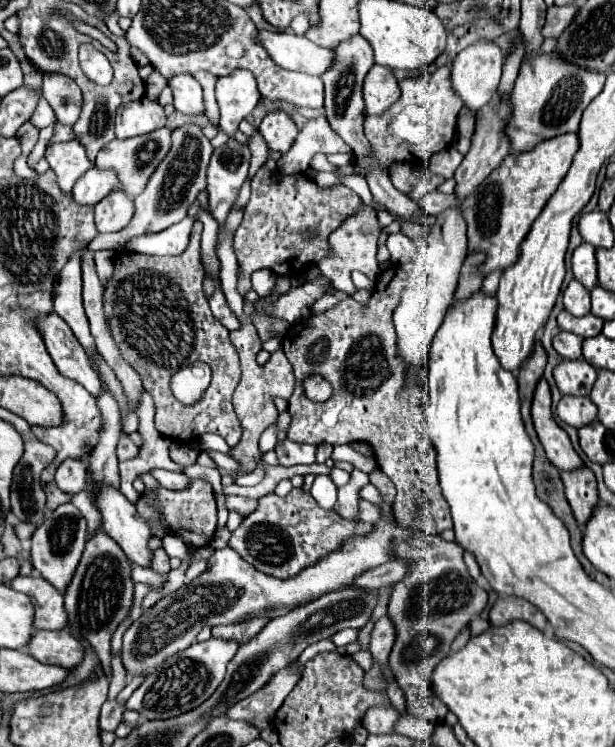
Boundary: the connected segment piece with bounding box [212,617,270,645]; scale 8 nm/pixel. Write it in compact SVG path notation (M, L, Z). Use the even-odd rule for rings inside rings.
M254 617L242 623L234 623L234 625L226 625L226 627L214 627L212 629L212 637L218 639L226 639L226 641L236 641L238 645L248 643L256 633L260 633L266 625L268 625L268 617Z

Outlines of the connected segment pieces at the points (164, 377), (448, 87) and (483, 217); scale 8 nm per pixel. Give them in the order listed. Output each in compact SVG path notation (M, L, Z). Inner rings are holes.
M196 221L190 233L190 243L184 253L170 257L152 257L144 253L120 253L114 261L114 275L104 285L104 313L112 337L122 353L122 357L130 363L130 367L142 377L144 389L152 395L156 407L156 429L168 437L178 441L198 439L202 433L216 433L226 439L232 447L240 441L242 427L232 407L232 393L240 381L240 361L234 345L228 339L226 327L222 327L214 315L210 313L208 301L202 293L202 263L200 263L200 233L202 223ZM204 361L212 365L212 381L204 395L194 405L180 403L170 389L170 379L180 369Z
M452 65L438 67L432 75L406 77L400 81L402 97L382 115L366 117L364 131L378 157L378 163L388 169L392 161L420 161L428 163L430 157L446 149L454 137L456 117L462 107L458 93L452 87Z
M564 133L552 139L544 139L536 143L534 149L530 151L506 155L500 167L494 171L494 175L488 175L486 181L480 183L478 189L468 197L464 197L462 201L454 193L448 195L442 191L432 191L420 201L420 205L432 217L452 207L460 209L468 225L468 247L484 251L488 255L482 273L488 275L494 269L506 269L516 261L522 239L530 231L534 219L538 217L550 195L564 179L578 149L580 149L578 133Z

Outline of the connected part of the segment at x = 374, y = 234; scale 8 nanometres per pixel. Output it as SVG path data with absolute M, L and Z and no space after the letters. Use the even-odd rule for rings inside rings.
M362 201L360 207L356 209L356 213L346 217L340 223L340 227L330 233L330 237L328 237L328 255L324 259L320 259L318 267L332 281L332 287L352 295L356 291L356 287L354 287L354 283L350 279L350 273L354 269L358 269L358 271L362 271L368 277L378 277L380 275L380 267L376 263L376 243L378 243L378 237L382 233L398 233L398 231L400 231L400 225L396 221L392 225L388 225L388 227L382 227L378 223L376 209Z

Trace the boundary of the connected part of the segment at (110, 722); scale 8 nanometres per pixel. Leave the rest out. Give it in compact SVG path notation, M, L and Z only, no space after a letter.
M106 701L100 711L100 729L114 731L118 727L118 723L122 721L122 711L124 711L124 707L118 705L116 701Z

